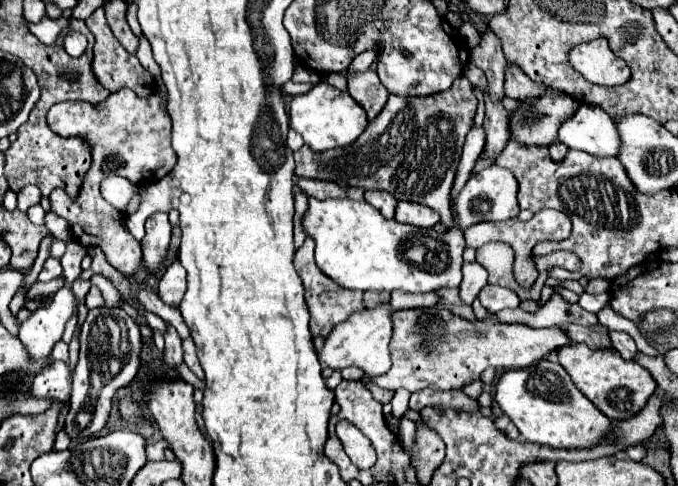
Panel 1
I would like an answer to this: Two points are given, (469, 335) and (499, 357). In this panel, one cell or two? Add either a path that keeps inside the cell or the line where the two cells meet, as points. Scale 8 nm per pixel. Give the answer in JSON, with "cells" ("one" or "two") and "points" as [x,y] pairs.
{"cells":"one","points":[[485,349]]}

